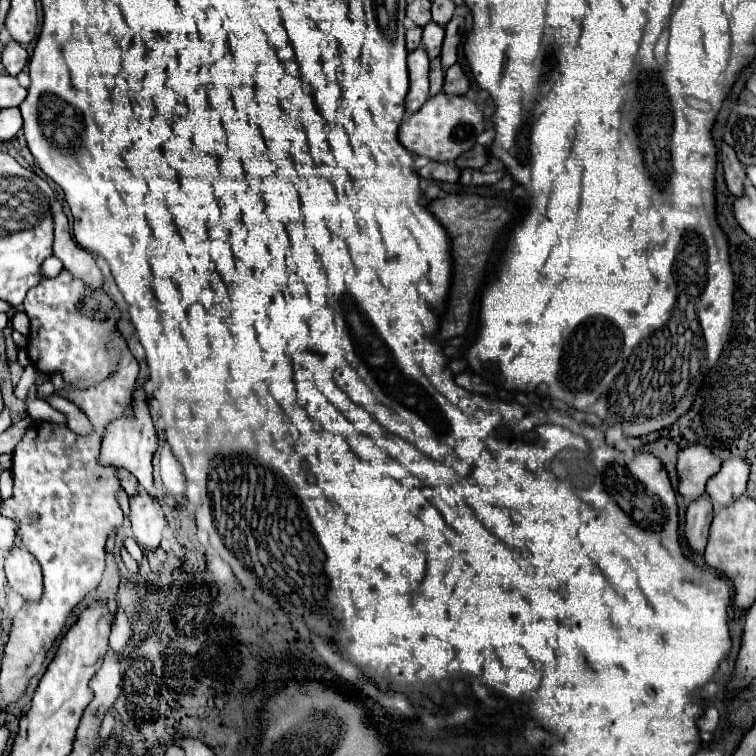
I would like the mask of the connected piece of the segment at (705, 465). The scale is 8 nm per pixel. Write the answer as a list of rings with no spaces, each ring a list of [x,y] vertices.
[[[690,445],[678,455],[678,493],[686,501],[696,501],[704,495],[706,481],[720,471],[720,459],[702,445]]]

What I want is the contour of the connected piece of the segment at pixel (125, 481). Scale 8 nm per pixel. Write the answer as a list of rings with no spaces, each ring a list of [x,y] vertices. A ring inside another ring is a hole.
[[[116,467],[116,477],[120,479],[120,487],[122,487],[128,495],[134,495],[134,491],[136,491],[136,487],[138,487],[136,477],[134,477],[130,471],[122,469],[122,467]]]

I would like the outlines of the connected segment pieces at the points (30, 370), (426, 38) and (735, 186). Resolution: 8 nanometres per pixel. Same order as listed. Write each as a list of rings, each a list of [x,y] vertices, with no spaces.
[[[30,364],[24,368],[22,377],[17,384],[17,386],[19,386],[19,391],[17,389],[17,393],[21,394],[22,400],[27,397],[29,389],[32,386],[36,385],[36,380],[37,380],[36,368],[32,364]]]
[[[428,23],[424,27],[424,33],[422,33],[422,43],[424,43],[424,49],[426,49],[430,59],[440,55],[442,41],[444,41],[444,27],[440,27],[436,23]]]
[[[722,143],[722,147],[720,147],[720,159],[722,159],[724,177],[726,177],[726,185],[728,185],[730,193],[732,193],[734,197],[744,195],[744,185],[746,185],[744,165],[738,161],[736,153],[734,153],[732,147],[728,147],[726,143]]]

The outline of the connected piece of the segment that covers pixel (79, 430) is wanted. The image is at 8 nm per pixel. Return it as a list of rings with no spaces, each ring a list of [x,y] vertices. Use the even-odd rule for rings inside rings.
[[[54,397],[54,399],[50,399],[50,405],[68,417],[68,429],[70,431],[76,431],[76,435],[88,435],[88,431],[92,429],[92,423],[88,423],[88,417],[72,401],[64,403],[62,399]]]

